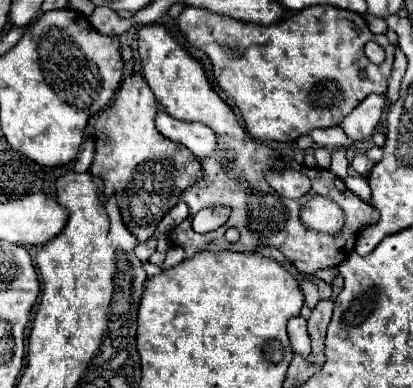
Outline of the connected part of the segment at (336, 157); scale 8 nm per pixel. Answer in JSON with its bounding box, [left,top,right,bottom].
[329,146,349,178]

